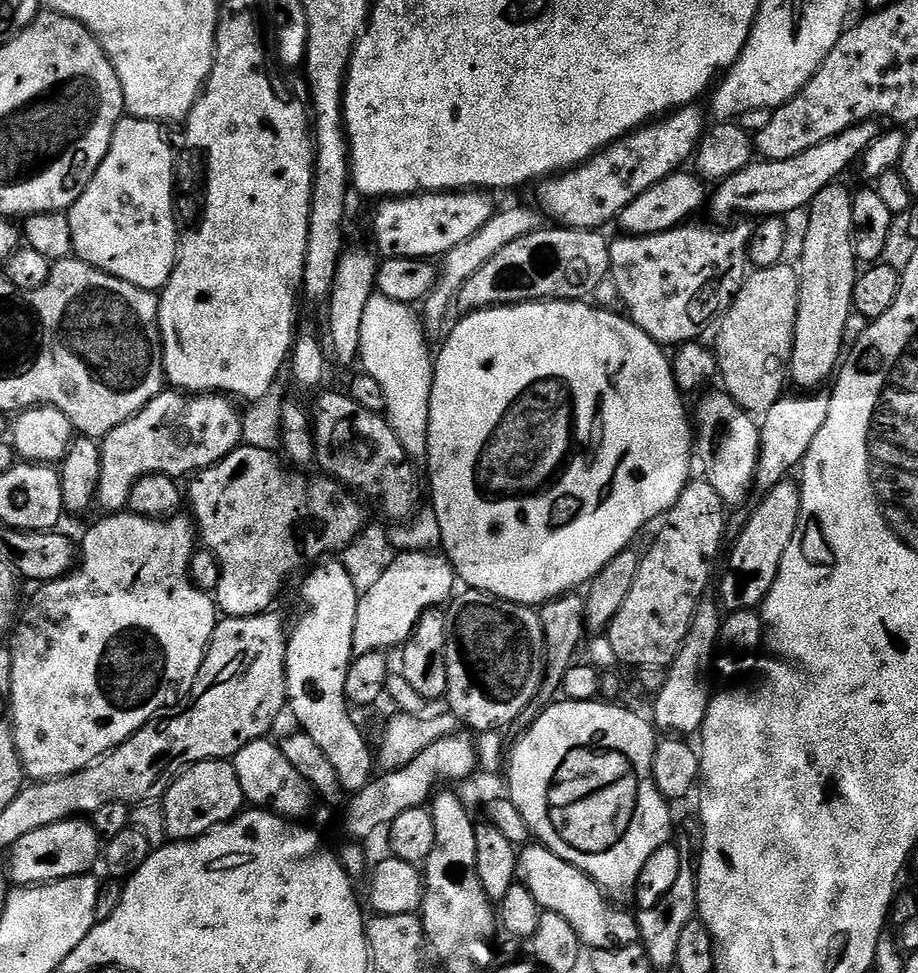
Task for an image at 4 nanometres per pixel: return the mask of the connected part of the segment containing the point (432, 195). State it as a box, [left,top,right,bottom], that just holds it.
[372,190,494,258]

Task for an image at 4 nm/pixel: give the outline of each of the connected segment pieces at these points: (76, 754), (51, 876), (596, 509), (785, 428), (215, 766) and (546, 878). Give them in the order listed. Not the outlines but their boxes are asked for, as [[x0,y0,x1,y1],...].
[[8,510,218,782],[8,818,102,886],[428,300,694,606],[754,394,828,493],[162,759,246,840],[516,842,640,949]]

